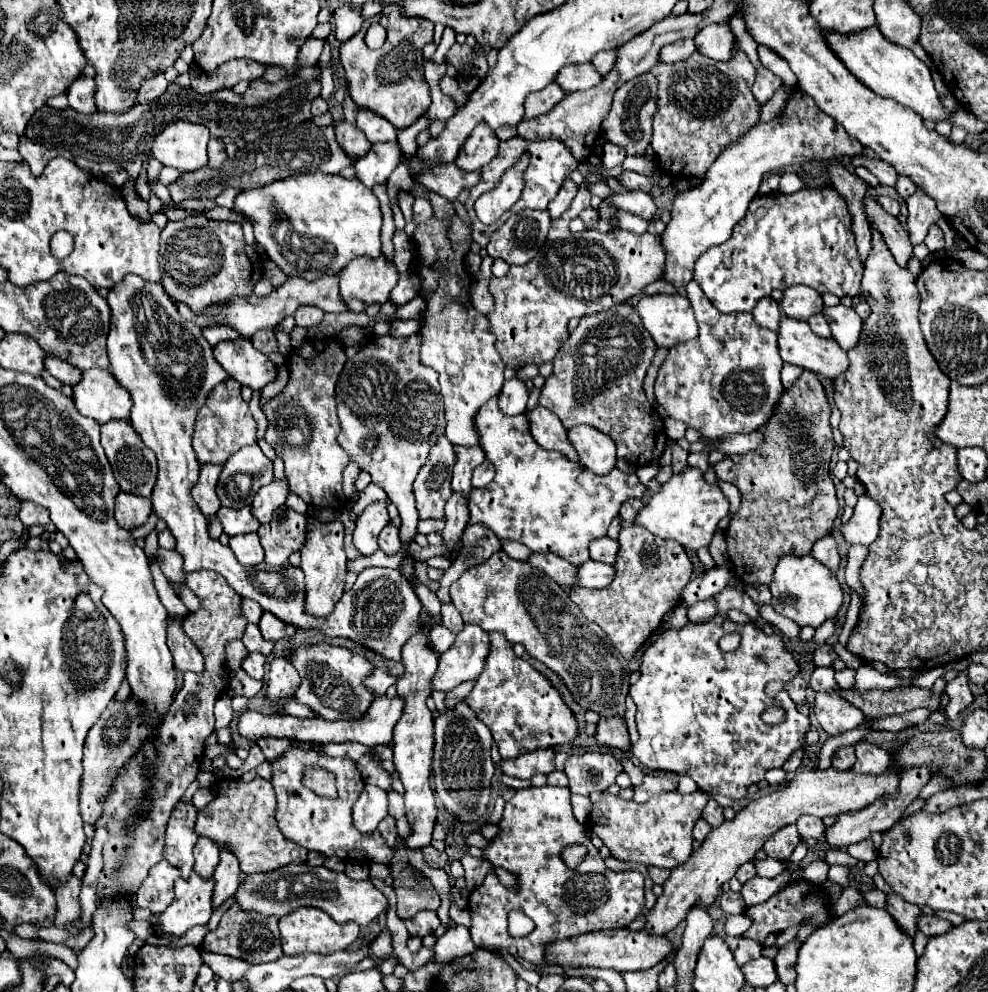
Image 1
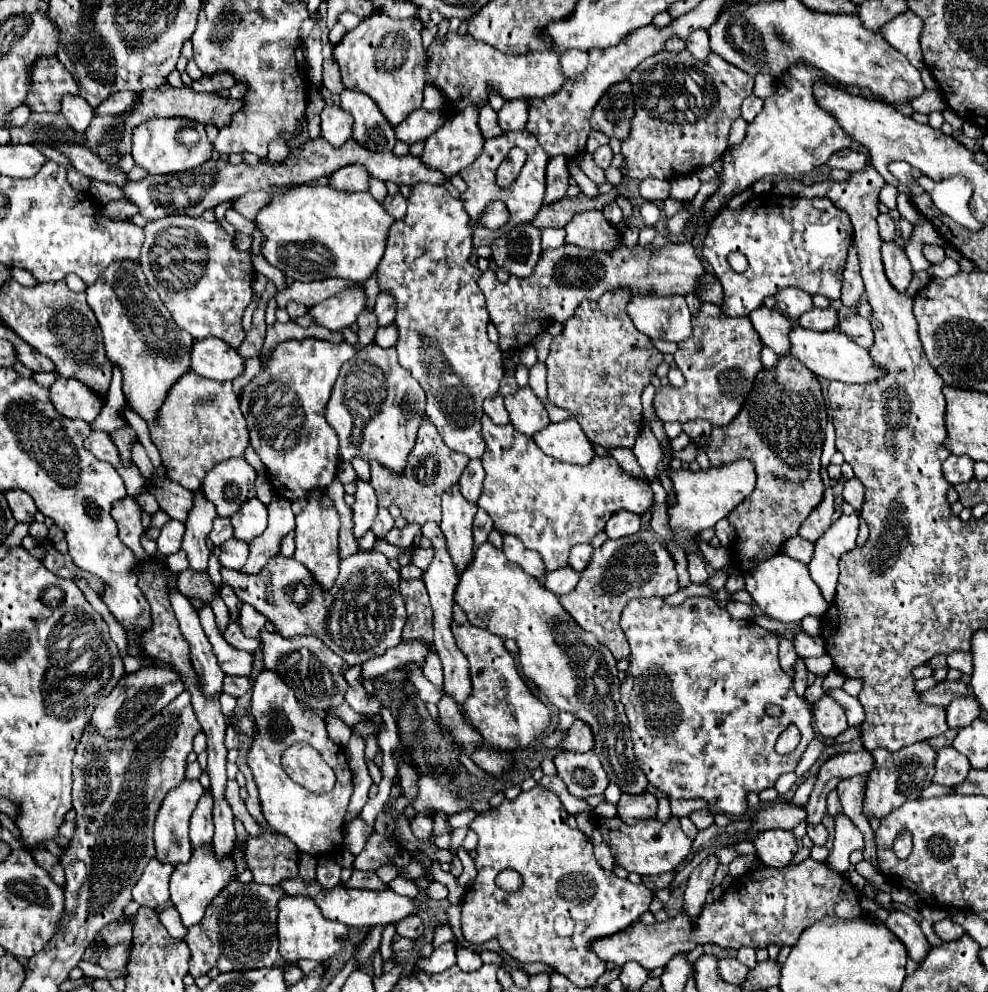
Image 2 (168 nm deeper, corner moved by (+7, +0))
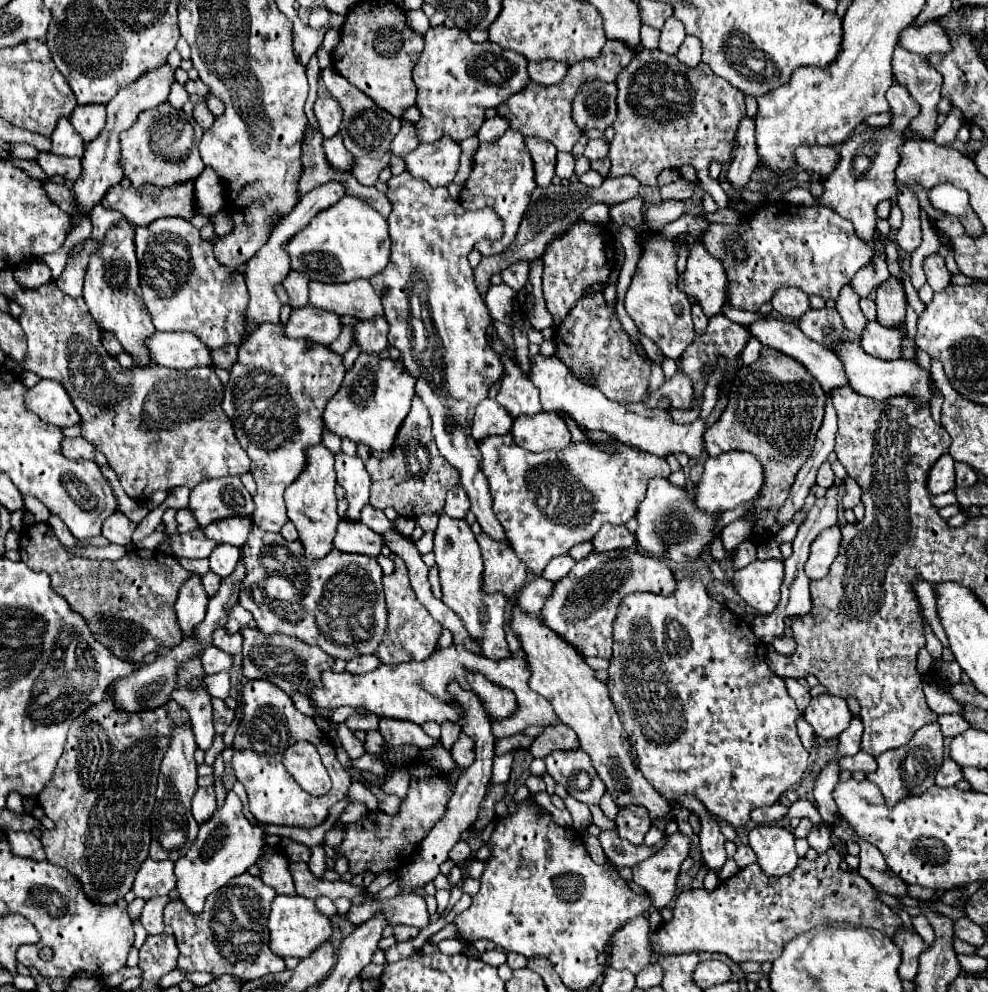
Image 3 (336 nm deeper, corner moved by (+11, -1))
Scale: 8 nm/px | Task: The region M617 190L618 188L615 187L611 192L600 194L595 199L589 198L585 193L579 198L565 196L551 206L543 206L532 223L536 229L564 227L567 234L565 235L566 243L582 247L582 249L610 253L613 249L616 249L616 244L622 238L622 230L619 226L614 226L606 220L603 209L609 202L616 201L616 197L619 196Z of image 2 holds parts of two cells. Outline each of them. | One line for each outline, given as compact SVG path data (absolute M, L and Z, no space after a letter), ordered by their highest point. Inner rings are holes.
M615 187L611 192L600 194L595 199L583 193L579 198L565 196L551 206L543 206L538 211L537 216L532 220L536 229L547 227L564 227L568 225L571 219L578 213L584 213L585 210L602 210L605 205L611 201L616 201L619 196L618 188Z
M585 210L564 226L565 242L582 249L610 253L622 238L619 226L610 224L602 210Z

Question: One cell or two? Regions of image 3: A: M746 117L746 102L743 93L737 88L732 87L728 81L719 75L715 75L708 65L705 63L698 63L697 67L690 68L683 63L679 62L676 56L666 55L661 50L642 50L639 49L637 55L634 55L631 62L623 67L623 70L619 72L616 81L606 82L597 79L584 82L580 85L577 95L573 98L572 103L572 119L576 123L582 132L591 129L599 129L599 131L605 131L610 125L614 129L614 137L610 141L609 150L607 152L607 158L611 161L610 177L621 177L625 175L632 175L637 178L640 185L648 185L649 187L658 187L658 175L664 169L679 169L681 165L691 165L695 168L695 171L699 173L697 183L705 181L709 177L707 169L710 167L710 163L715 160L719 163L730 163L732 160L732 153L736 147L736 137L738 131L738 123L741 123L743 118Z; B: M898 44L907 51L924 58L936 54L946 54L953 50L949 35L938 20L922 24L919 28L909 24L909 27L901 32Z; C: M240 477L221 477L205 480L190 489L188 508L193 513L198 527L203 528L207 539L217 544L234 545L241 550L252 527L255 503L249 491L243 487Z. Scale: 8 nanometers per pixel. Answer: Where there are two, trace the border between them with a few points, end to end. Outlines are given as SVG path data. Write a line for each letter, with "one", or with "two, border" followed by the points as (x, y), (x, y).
A: two, border (614, 81), (616, 87), (616, 114), (612, 125)
B: one
C: two, border (251, 516), (235, 515), (220, 518), (209, 522), (203, 528)

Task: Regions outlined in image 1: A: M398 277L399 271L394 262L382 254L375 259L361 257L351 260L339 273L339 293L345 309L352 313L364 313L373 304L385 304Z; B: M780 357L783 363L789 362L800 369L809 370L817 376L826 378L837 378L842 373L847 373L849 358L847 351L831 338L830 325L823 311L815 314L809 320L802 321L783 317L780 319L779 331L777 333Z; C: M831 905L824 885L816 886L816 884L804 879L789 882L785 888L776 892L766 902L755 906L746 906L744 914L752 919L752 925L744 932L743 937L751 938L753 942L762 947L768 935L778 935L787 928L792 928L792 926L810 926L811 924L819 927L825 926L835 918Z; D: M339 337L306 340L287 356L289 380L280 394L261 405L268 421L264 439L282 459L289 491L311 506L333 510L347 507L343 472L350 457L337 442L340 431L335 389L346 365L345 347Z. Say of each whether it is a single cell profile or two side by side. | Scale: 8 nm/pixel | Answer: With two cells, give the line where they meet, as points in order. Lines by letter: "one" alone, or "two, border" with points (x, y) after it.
A: one
B: two, border (807, 320), (807, 324), (818, 335), (830, 338)
C: one
D: one

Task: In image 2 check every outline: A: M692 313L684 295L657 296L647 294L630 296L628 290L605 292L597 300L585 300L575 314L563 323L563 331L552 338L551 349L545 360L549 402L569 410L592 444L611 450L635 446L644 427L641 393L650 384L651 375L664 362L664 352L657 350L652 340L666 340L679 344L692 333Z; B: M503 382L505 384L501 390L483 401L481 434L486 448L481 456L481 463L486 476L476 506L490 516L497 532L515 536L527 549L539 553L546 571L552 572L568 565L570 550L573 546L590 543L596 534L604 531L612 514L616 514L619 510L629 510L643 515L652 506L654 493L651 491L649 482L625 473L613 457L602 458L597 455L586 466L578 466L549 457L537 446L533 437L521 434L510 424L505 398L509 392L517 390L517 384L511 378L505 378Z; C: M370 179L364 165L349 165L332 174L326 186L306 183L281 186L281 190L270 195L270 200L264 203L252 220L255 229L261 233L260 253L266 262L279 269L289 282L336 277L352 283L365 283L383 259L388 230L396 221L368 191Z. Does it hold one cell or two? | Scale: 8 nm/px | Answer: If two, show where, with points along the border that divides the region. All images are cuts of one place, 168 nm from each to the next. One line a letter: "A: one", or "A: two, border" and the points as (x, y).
A: two, border (632, 297), (625, 307), (630, 320), (640, 331), (652, 339)
B: two, border (484, 413), (495, 423), (500, 425), (509, 423)
C: two, border (328, 184), (338, 189), (367, 191)

